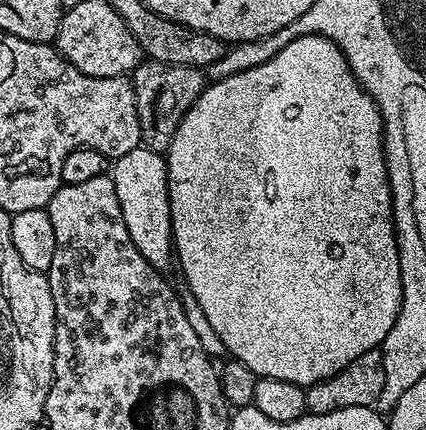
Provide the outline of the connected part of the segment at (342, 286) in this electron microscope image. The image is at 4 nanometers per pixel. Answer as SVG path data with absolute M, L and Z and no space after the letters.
M300 36L292 40L287 46L273 56L267 62L259 66L251 66L251 70L243 70L239 74L231 74L222 80L212 81L201 92L201 97L187 110L187 114L182 118L181 125L177 127L177 132L173 136L173 141L167 153L168 172L169 172L169 200L170 200L170 226L173 231L173 248L175 249L175 260L181 263L181 272L185 275L184 287L195 294L195 302L203 306L203 314L207 314L207 322L211 322L211 330L223 338L223 346L226 353L232 359L243 362L257 375L258 378L283 378L283 382L295 382L302 386L308 386L331 378L343 370L359 354L367 354L373 348L380 348L381 343L387 338L391 326L395 326L397 315L401 309L401 267L399 266L399 250L397 249L397 230L393 227L393 195L389 189L389 175L385 165L385 127L381 121L381 111L377 108L377 103L368 96L362 88L360 82L355 78L347 58L325 36Z

